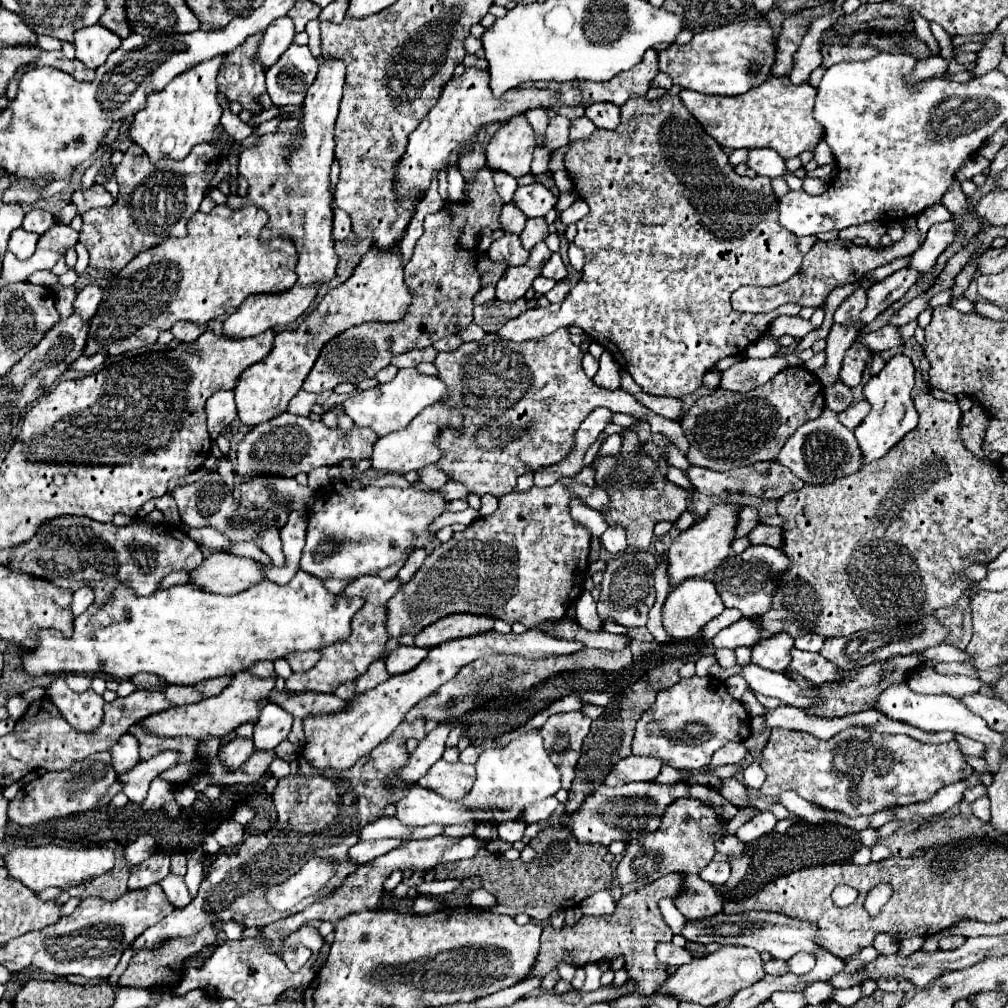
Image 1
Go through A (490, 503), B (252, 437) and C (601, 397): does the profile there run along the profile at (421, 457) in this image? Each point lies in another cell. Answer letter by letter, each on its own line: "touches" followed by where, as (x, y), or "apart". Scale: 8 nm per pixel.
A: apart
B: touches (372, 447)
C: touches (449, 429)

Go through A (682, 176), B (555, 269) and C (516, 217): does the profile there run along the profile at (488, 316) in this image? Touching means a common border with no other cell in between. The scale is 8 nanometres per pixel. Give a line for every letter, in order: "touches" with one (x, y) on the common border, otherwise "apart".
A: touches (511, 319)
B: apart
C: apart

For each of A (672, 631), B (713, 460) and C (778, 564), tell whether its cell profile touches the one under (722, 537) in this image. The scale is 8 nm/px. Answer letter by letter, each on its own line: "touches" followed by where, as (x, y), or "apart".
A: touches (687, 579)
B: apart
C: touches (719, 565)

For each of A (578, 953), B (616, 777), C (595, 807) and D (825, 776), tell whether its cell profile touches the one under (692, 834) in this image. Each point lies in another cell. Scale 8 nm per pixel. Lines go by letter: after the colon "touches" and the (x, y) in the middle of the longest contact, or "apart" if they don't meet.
A: touches (662, 876)
B: apart
C: touches (672, 803)
D: apart

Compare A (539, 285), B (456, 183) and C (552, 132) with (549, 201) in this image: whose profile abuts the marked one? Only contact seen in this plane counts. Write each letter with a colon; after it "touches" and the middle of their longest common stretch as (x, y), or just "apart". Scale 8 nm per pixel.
A: apart
B: apart
C: apart

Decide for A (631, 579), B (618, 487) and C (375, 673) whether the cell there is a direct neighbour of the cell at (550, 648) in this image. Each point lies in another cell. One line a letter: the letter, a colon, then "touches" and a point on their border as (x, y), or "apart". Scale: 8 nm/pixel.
A: apart
B: apart
C: touches (373, 687)

